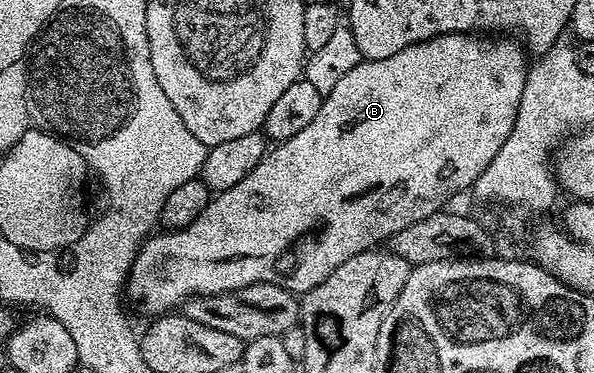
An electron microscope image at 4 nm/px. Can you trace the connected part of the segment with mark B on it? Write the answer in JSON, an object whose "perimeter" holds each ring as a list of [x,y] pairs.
{"perimeter":[[[442,33],[412,47],[404,47],[404,51],[388,55],[388,59],[364,59],[359,65],[352,67],[352,71],[342,76],[340,83],[336,83],[336,87],[332,87],[332,91],[323,96],[320,111],[316,111],[316,119],[312,119],[308,127],[296,131],[292,139],[277,142],[260,159],[260,163],[256,163],[256,167],[252,167],[252,171],[248,171],[248,175],[244,175],[244,179],[236,183],[236,187],[214,193],[204,211],[200,211],[200,215],[196,215],[196,219],[192,219],[188,227],[158,231],[143,241],[124,281],[125,296],[130,296],[131,303],[139,305],[149,315],[166,315],[177,310],[187,298],[237,293],[252,284],[274,284],[290,293],[301,295],[324,283],[324,279],[328,279],[328,275],[332,275],[332,271],[336,271],[340,263],[381,246],[381,241],[382,244],[389,242],[396,231],[404,231],[404,227],[420,223],[420,219],[428,219],[428,215],[443,212],[449,206],[446,204],[457,193],[462,193],[465,189],[467,192],[473,187],[476,179],[480,179],[484,167],[488,167],[488,163],[496,159],[496,151],[500,151],[500,147],[504,147],[504,139],[512,135],[512,123],[516,123],[520,95],[524,95],[528,60],[526,61],[527,54],[523,46],[517,40],[493,41],[490,37],[493,36]]]}

